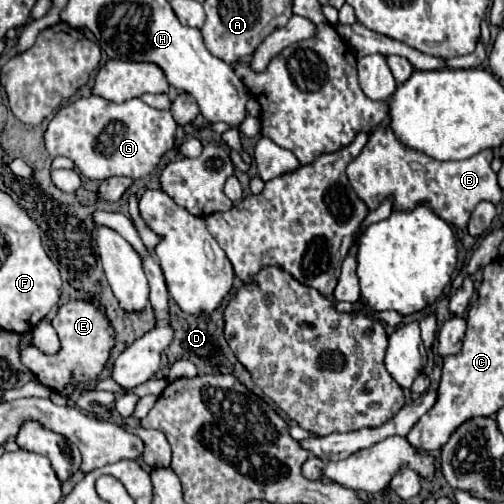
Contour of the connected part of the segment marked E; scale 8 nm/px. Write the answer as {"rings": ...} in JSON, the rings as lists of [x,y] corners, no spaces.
{"rings":[[[88,296],[86,300],[70,300],[68,304],[64,304],[58,316],[52,320],[52,324],[58,332],[62,348],[56,354],[48,356],[40,352],[34,344],[30,344],[22,350],[22,364],[36,376],[40,384],[44,384],[54,392],[66,394],[68,388],[78,384],[88,384],[104,370],[110,352],[114,348],[116,334],[104,314],[104,308],[92,296]]]}

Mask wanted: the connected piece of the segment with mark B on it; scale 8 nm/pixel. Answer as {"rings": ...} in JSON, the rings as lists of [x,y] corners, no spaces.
{"rings":[[[378,126],[368,138],[360,156],[348,164],[346,174],[354,192],[366,202],[370,210],[376,210],[386,196],[394,196],[394,208],[410,210],[418,204],[428,204],[448,224],[466,228],[468,218],[478,202],[488,200],[492,204],[498,204],[502,198],[496,172],[490,168],[490,164],[492,150],[478,152],[468,160],[432,160],[422,152],[404,148],[388,126]]]}

